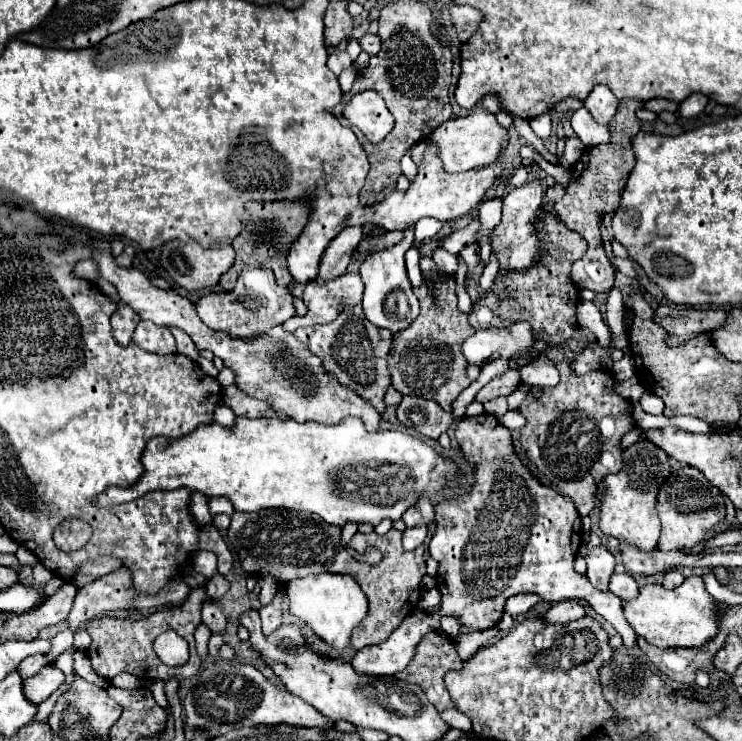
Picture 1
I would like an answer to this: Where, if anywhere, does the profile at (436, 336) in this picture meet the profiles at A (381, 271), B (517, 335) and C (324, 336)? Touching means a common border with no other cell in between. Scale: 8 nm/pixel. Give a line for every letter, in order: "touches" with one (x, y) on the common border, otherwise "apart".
A: touches (416, 316)
B: touches (462, 350)
C: touches (388, 358)

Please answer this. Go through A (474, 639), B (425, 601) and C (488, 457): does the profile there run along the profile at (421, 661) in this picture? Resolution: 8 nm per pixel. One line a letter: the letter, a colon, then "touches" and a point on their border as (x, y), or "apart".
A: touches (456, 651)
B: apart
C: touches (415, 652)

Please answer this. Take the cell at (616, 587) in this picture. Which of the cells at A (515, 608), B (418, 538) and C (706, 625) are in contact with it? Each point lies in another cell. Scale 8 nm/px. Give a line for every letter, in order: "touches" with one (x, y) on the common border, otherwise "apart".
A: apart
B: apart
C: touches (633, 597)

